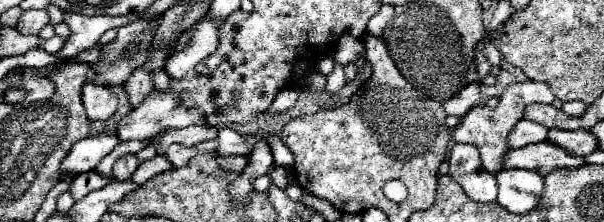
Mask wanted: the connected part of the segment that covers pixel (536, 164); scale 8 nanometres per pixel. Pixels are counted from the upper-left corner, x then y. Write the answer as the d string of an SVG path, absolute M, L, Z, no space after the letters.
M548 140L512 150L504 160L504 168L526 168L538 172L540 176L546 176L556 168L580 168L584 164L582 156L574 156Z

